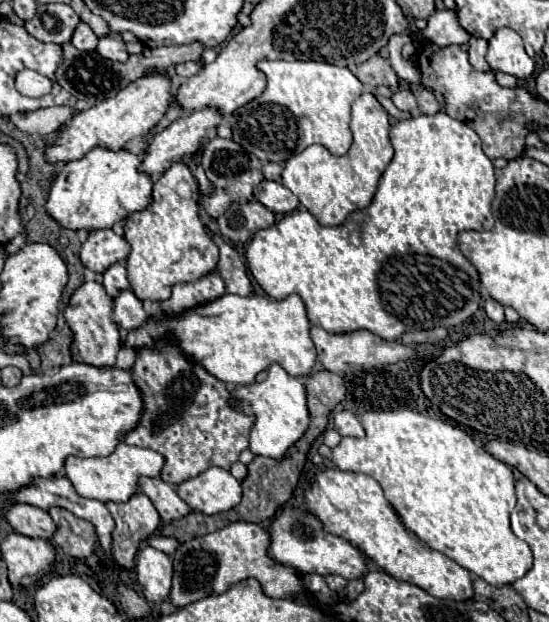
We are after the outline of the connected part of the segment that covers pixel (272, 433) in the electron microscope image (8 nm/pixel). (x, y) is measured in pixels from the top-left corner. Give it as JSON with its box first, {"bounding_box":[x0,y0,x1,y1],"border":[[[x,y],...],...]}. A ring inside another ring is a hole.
{"bounding_box":[232,363,308,459],"border":[[[278,363],[270,365],[268,379],[264,383],[252,383],[248,387],[236,387],[232,391],[236,399],[242,401],[242,411],[252,413],[256,417],[256,425],[250,433],[250,449],[254,455],[282,459],[284,453],[304,435],[308,427],[308,407],[306,407],[306,391],[304,385],[288,375]]]}

